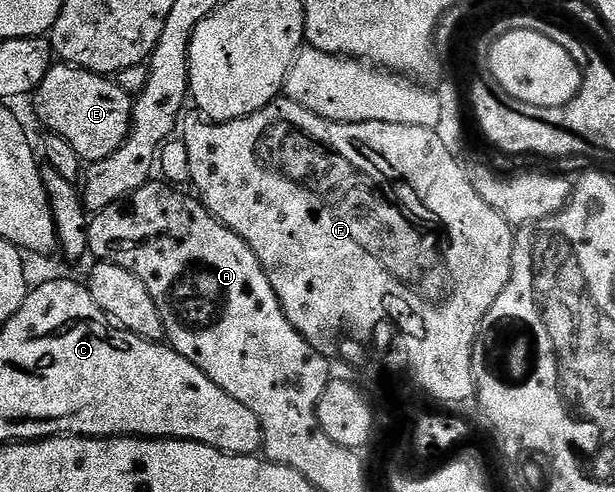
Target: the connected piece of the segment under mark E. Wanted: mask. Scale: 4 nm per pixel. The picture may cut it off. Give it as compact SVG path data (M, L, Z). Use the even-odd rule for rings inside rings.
M51 65L38 89L32 94L34 110L50 134L60 136L76 148L87 163L99 162L122 147L134 116L134 98L118 87L113 77L93 74L77 66Z

